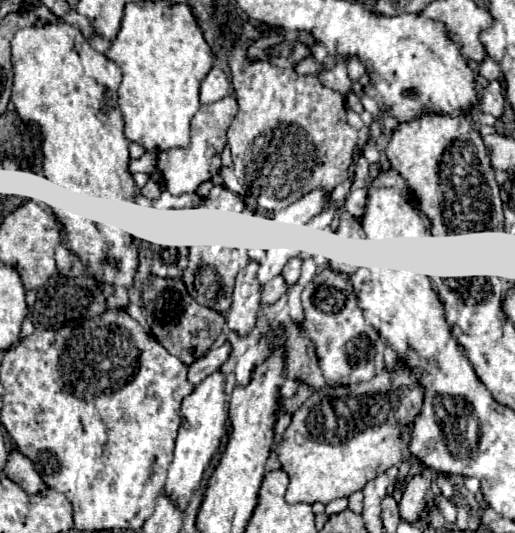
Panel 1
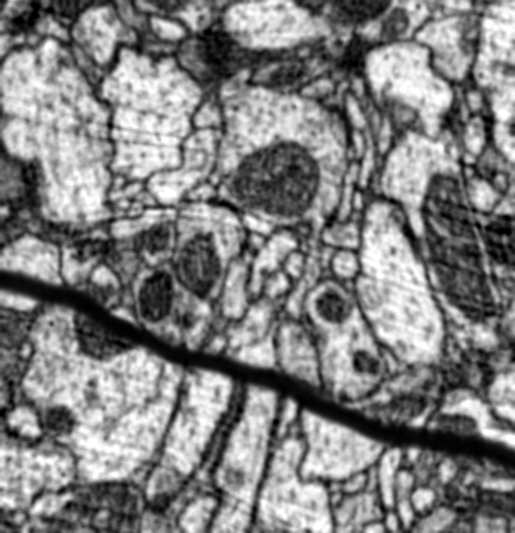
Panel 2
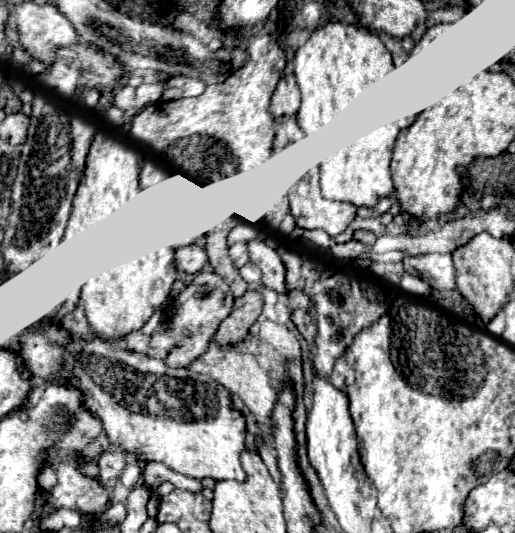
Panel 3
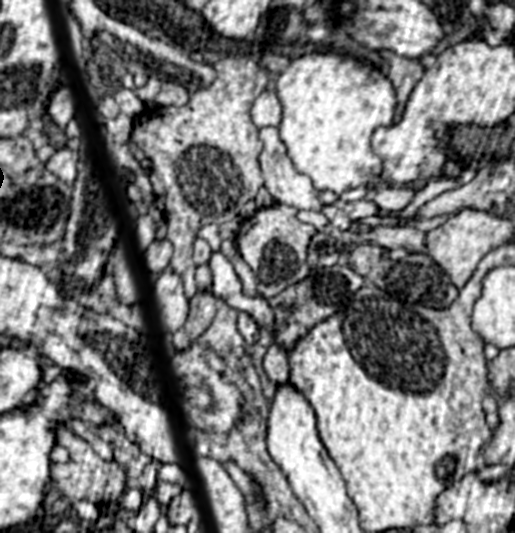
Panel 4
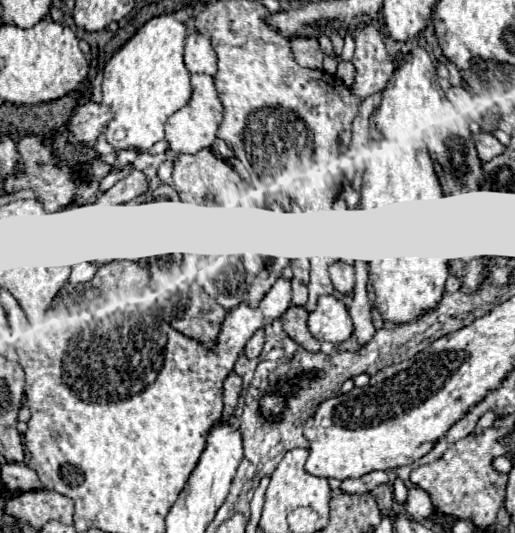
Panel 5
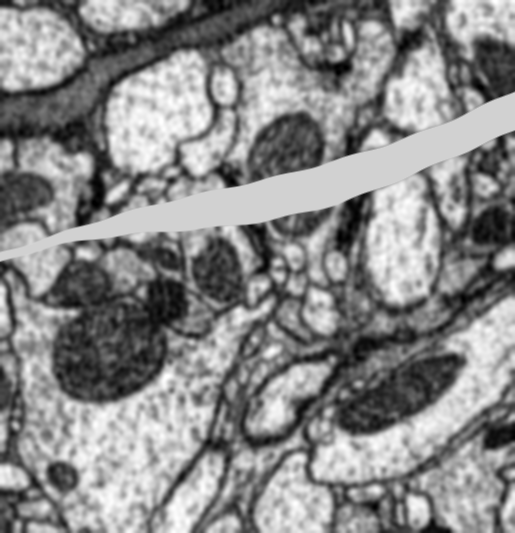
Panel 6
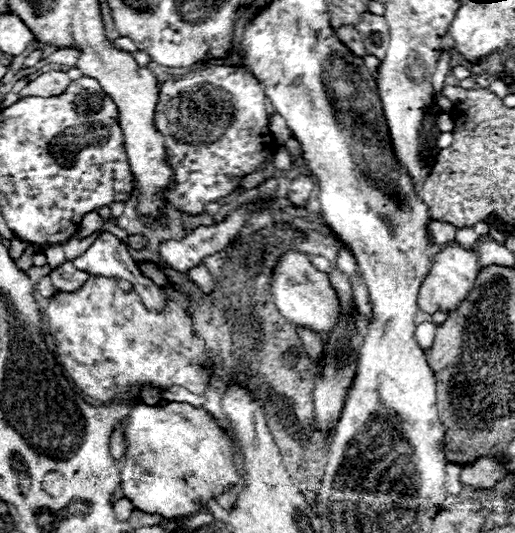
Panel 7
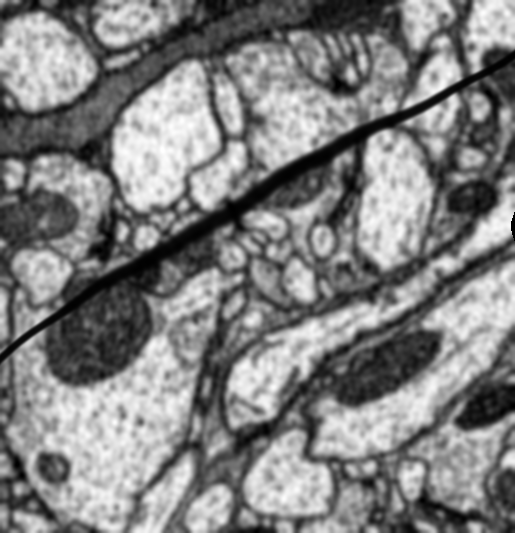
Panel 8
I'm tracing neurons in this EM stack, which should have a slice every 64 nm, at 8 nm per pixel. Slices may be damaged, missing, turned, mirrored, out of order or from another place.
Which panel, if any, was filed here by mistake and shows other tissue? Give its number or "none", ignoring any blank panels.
7

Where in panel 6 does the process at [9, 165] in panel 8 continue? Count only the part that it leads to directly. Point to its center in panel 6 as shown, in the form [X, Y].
[1, 154]

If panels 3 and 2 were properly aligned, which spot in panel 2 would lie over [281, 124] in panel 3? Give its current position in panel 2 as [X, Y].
[212, 133]

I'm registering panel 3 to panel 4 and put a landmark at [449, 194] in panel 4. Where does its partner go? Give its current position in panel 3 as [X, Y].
[461, 223]

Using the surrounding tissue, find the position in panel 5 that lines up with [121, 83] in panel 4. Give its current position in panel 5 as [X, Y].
[356, 55]

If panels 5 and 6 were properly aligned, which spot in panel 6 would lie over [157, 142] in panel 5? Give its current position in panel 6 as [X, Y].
[161, 170]

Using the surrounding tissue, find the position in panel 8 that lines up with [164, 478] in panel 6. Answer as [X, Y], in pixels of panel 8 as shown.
[148, 457]

